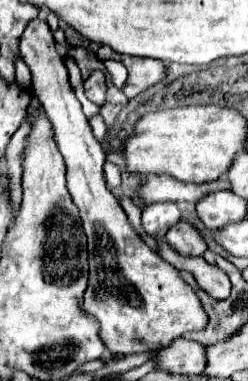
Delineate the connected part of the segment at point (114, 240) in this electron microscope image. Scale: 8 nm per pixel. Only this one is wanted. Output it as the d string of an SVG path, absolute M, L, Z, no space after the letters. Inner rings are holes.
M34 18L32 24L28 24L20 40L20 56L32 72L34 96L40 100L54 126L54 138L66 162L68 190L80 210L82 226L88 236L90 270L82 308L96 318L100 340L110 354L120 356L150 348L166 348L184 332L202 330L208 324L208 316L194 290L180 278L180 272L172 264L158 258L132 230L118 198L108 190L102 176L102 144L94 138L88 118L74 96L64 58L58 54L46 20Z

